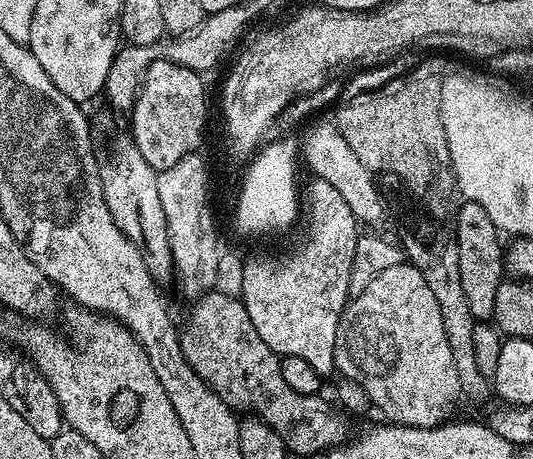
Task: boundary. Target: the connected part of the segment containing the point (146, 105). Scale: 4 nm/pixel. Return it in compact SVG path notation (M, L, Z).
M161 56L152 62L145 75L141 77L141 89L137 91L137 99L133 101L131 117L133 117L133 134L131 141L137 145L143 160L158 172L171 168L171 164L179 164L183 156L194 153L198 149L201 137L205 134L205 86L201 83L202 75L198 71L170 62Z

